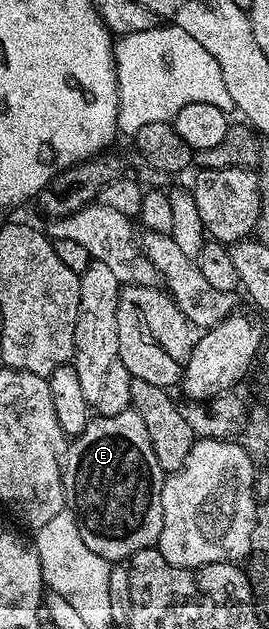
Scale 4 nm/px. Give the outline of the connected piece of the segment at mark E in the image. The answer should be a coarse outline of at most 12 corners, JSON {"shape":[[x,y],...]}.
{"shape":[[97,414],[62,464],[82,541],[156,547],[166,472],[142,417]]}

